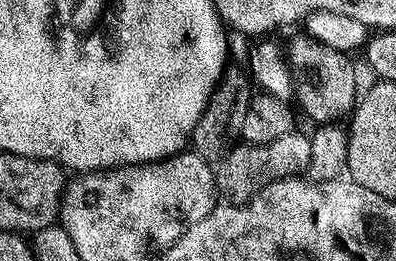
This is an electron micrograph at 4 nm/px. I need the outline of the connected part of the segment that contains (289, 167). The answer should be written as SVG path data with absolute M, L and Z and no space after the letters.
M293 132L281 136L279 140L270 140L270 144L237 144L219 159L215 167L216 188L221 195L224 194L229 203L247 204L251 202L266 184L277 182L283 178L297 177L301 172L307 171L310 160L311 137L307 133Z

